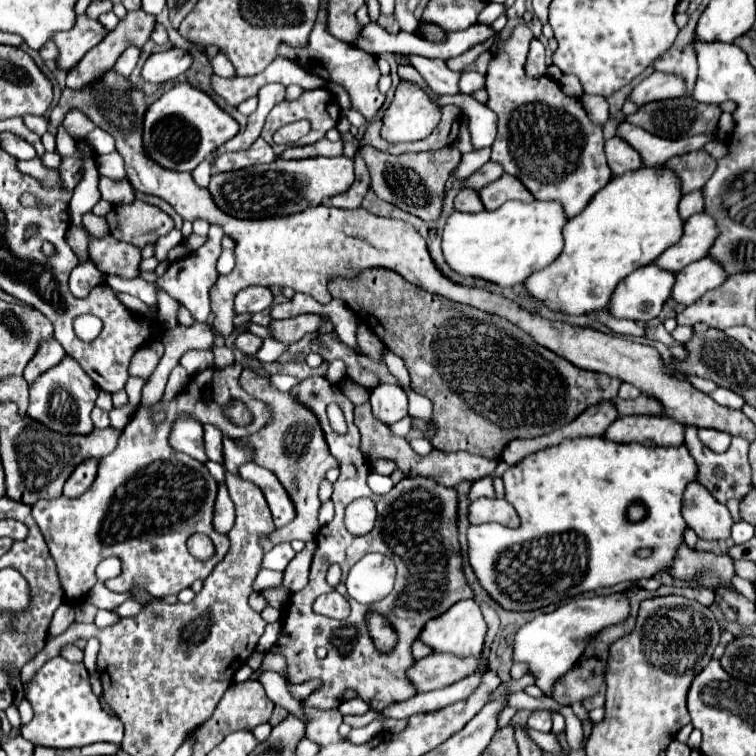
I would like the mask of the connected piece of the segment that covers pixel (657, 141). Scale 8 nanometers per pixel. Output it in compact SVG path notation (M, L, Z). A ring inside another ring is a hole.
M622 121L618 125L616 137L630 143L630 147L634 147L640 153L646 167L664 165L668 159L672 159L676 155L684 155L694 149L702 149L702 145L706 141L710 141L706 135L694 135L694 137L676 139L676 141L662 139L662 137L656 137L656 135L644 131L642 127L636 127L628 121Z

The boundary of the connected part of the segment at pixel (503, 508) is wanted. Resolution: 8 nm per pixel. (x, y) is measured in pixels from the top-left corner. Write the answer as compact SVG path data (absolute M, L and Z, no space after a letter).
M480 497L480 499L470 503L468 519L470 519L472 525L496 521L496 523L502 523L502 525L508 525L508 527L518 527L518 523L520 523L514 507L508 501L488 499L488 497Z

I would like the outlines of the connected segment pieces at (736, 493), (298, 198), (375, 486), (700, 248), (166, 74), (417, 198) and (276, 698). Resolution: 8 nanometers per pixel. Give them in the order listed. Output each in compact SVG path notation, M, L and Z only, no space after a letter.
M686 427L684 431L684 445L688 447L692 459L696 459L698 465L698 473L696 473L696 481L702 483L716 501L726 503L728 499L736 497L742 499L750 489L752 489L752 481L750 481L750 465L748 465L748 441L744 437L732 437L732 445L726 453L716 455L714 451L710 451L708 447L704 447L698 439L698 429L696 427Z
M314 157L300 161L274 159L268 165L252 165L232 173L214 173L208 191L214 203L238 219L264 219L292 215L324 203L328 197L346 191L354 181L354 161L348 157Z
M370 473L370 477L368 477L368 485L370 485L370 489L374 491L374 493L388 493L392 487L394 487L394 483L392 483L392 479L390 477L386 477L386 475L380 475L380 473Z
M696 213L684 223L684 235L674 247L668 247L654 263L664 269L677 273L684 267L708 255L708 249L718 235L718 227L710 215Z
M168 49L154 53L146 59L142 69L142 79L148 83L166 83L170 79L180 77L192 63L192 57L184 49Z
M456 145L442 147L440 151L422 151L422 153L402 153L390 155L376 151L374 147L360 147L358 149L366 167L370 171L370 187L382 199L388 201L424 221L434 221L440 217L442 211L442 191L450 171L460 163L460 151Z
M262 671L260 677L258 677L258 681L264 685L266 695L268 695L276 705L286 707L292 715L296 715L296 717L300 717L302 721L306 721L306 717L304 717L304 713L302 713L302 709L300 709L300 703L294 701L294 699L290 697L288 689L286 689L286 679L282 679L282 677L280 677L278 673L274 673L274 671Z

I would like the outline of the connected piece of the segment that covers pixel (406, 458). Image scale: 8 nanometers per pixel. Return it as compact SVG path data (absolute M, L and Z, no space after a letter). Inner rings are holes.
M370 403L358 405L354 407L354 423L360 429L362 435L362 453L368 459L390 459L396 463L396 467L406 475L406 477L414 477L414 475L424 475L440 485L452 487L458 481L466 479L466 481L476 481L482 479L486 475L490 475L496 467L496 461L492 459L484 459L478 455L470 455L470 453L442 453L442 451L432 451L430 455L418 455L404 437L396 437L392 435L392 431L388 429L388 425L380 423L378 419L374 419L372 411L370 411Z

